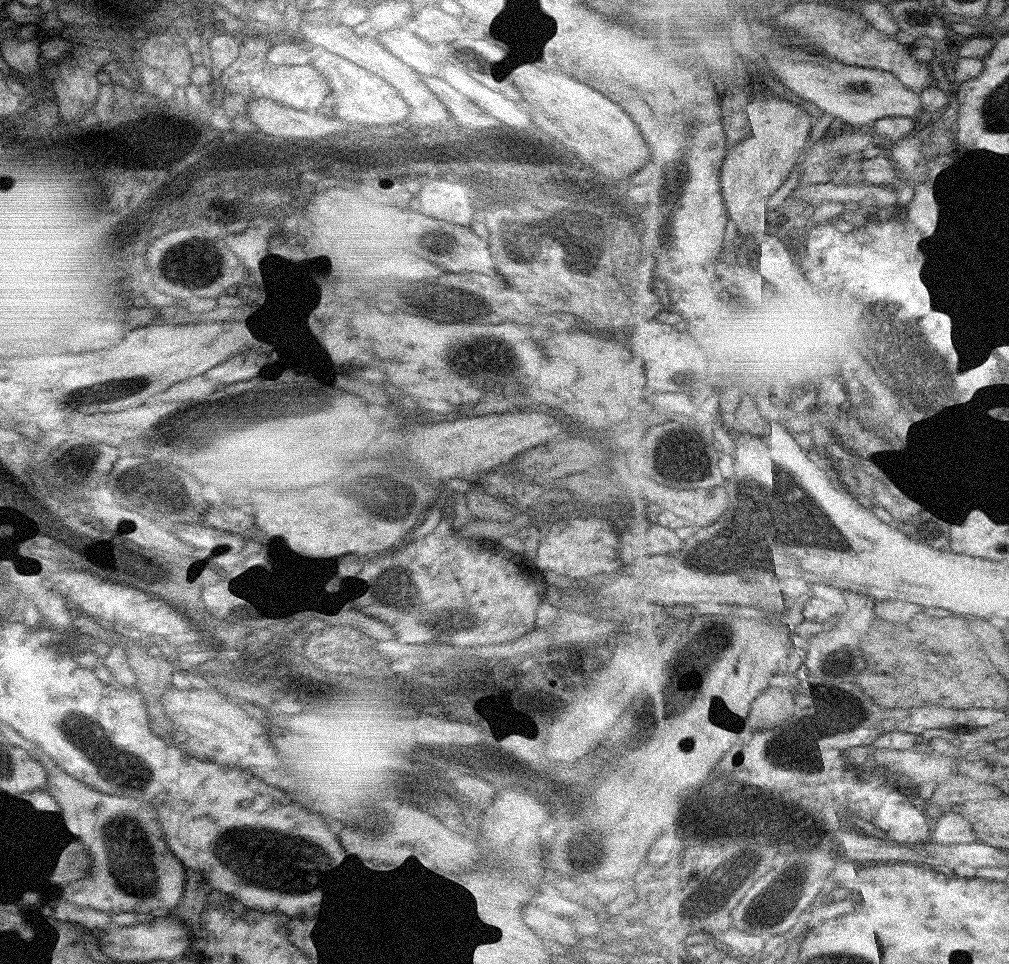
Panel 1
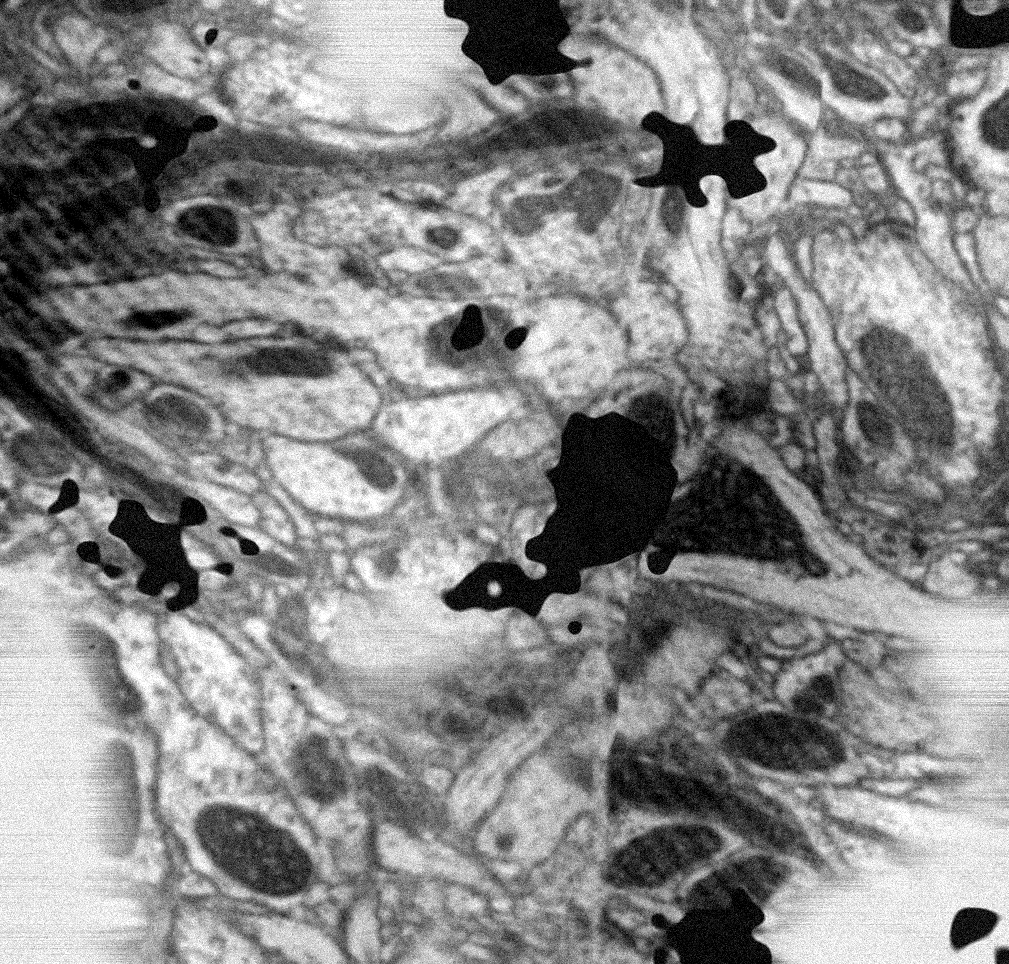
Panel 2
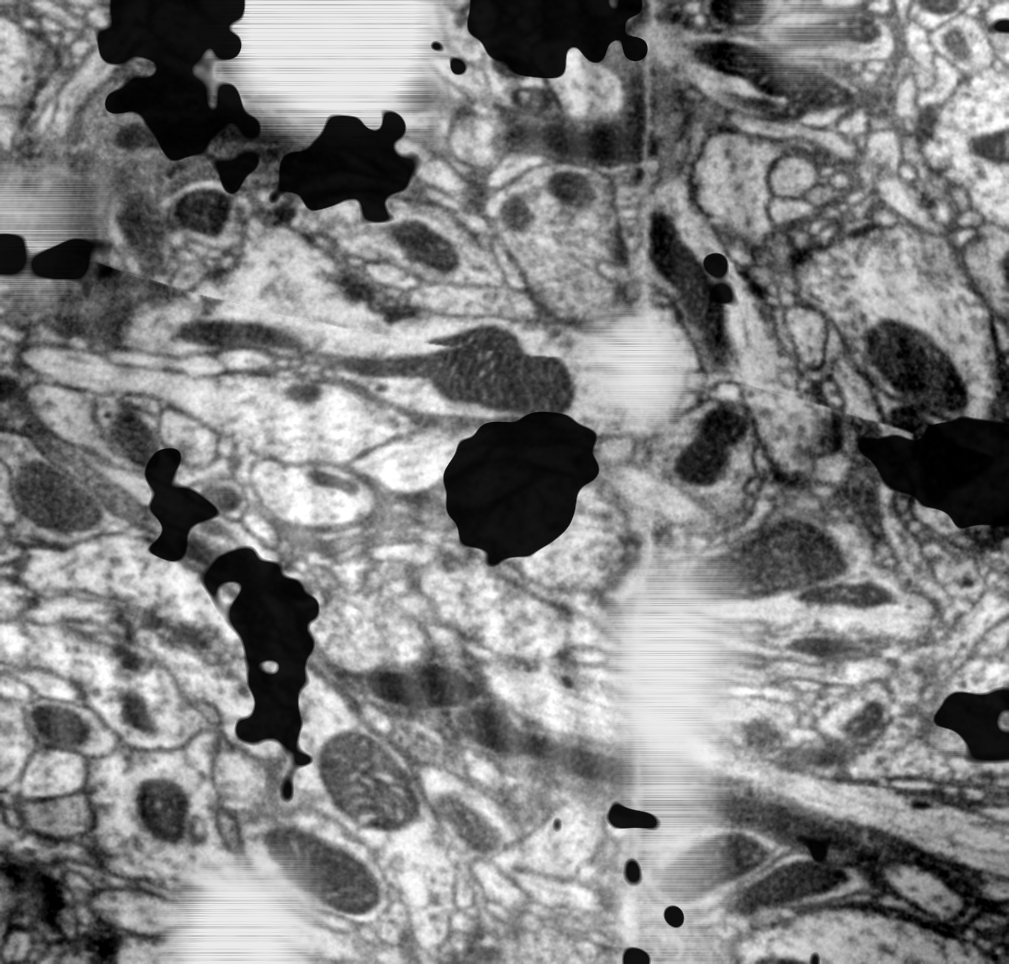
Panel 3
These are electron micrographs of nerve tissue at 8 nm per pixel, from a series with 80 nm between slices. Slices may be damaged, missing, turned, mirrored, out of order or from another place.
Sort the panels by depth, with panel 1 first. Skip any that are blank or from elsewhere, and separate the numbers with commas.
1, 2, 3

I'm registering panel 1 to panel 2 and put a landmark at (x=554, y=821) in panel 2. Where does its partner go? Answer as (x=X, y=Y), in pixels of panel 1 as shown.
(x=633, y=839)

